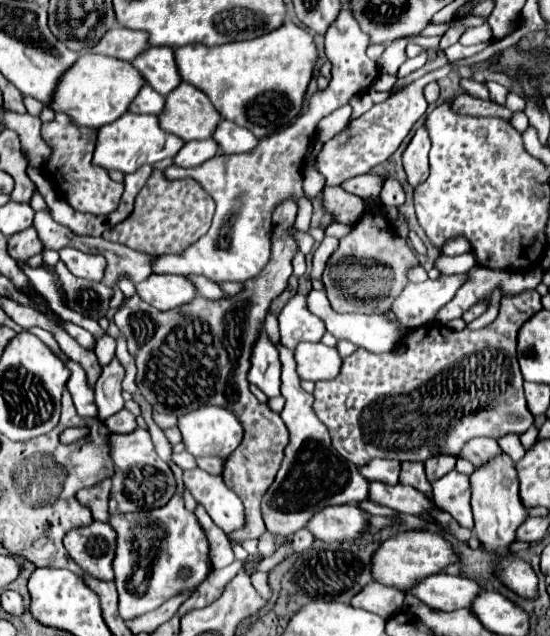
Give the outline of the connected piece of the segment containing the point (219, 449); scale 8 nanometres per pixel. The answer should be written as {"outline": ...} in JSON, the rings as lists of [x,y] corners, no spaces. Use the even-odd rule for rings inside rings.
{"outline":[[[212,405],[200,407],[188,415],[182,415],[178,419],[178,427],[182,431],[186,451],[194,457],[222,457],[222,459],[226,459],[242,443],[242,437],[244,437],[244,429],[242,429],[242,423],[238,421],[238,417],[224,407],[212,407]]]}

